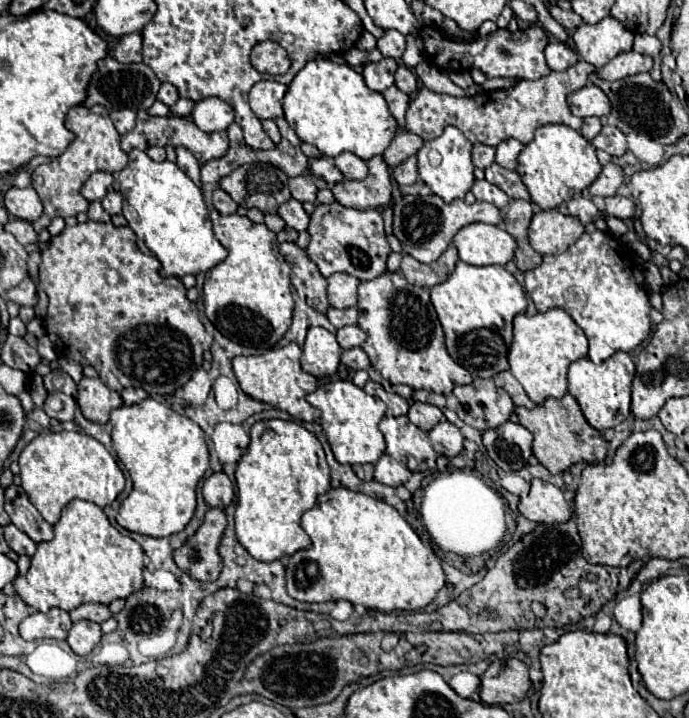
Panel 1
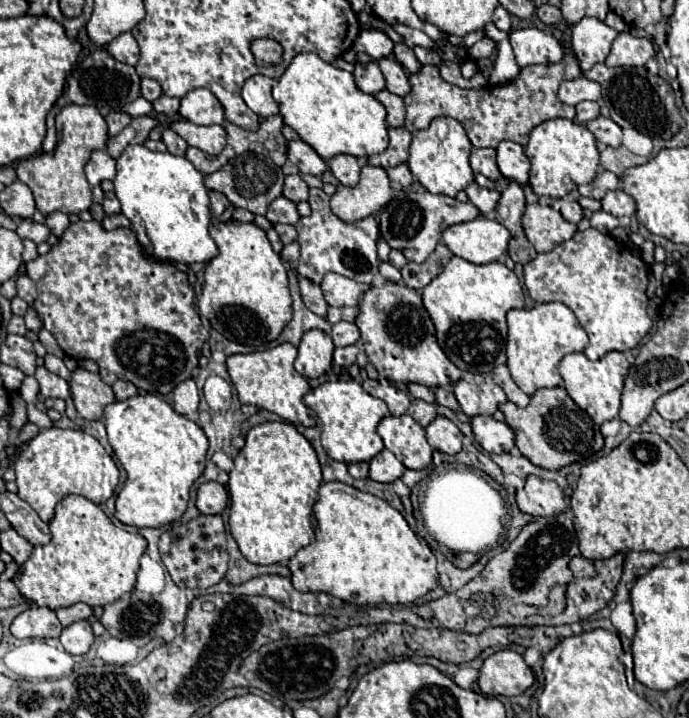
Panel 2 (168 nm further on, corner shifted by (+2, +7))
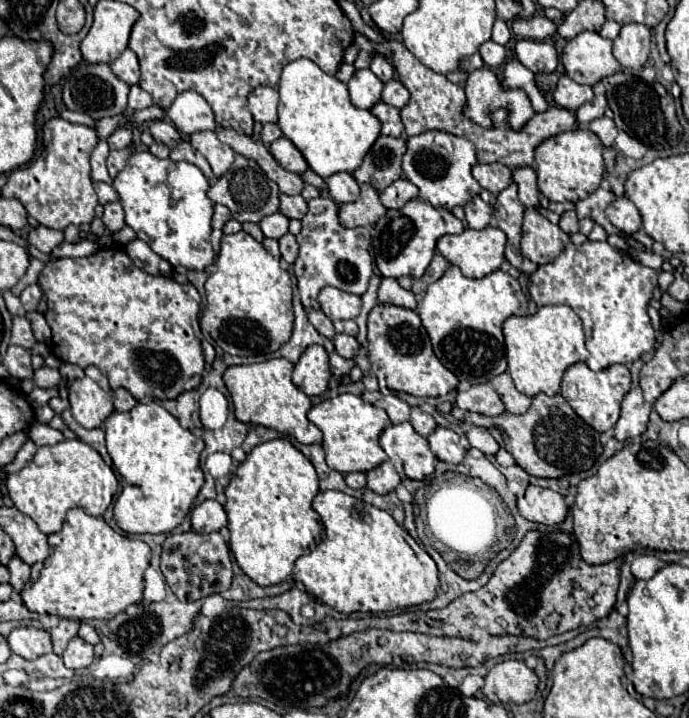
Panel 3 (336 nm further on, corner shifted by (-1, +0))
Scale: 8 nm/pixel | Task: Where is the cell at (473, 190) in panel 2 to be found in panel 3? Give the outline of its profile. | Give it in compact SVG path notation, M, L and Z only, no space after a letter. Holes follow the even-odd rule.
M473 196L465 204L465 222L473 230L487 228L491 222L491 216L493 216L493 208L489 204L485 204L479 196Z

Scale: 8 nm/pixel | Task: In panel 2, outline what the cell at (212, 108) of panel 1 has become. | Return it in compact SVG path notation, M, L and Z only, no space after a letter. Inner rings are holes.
M192 89L182 97L180 115L198 125L222 125L226 121L224 107L208 89Z

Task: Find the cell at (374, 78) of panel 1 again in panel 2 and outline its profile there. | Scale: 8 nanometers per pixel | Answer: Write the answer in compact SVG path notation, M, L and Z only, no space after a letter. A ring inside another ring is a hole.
M356 63L356 85L370 95L376 95L378 91L382 91L386 87L384 75L380 73L380 67L376 63Z

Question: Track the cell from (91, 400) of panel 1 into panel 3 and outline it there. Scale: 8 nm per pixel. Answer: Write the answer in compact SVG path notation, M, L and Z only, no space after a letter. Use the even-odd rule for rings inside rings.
M85 376L69 384L69 404L73 418L83 428L99 428L113 412L113 394Z

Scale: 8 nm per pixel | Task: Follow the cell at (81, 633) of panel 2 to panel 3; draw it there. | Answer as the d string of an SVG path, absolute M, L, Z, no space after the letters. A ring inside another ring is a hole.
M79 636L71 638L71 642L67 644L65 652L63 652L63 662L67 668L71 670L81 670L87 668L93 662L93 646L87 644L85 640L81 640Z

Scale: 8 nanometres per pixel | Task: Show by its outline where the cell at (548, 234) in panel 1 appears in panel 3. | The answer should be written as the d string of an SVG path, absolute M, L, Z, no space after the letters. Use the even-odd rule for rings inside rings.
M535 208L525 210L521 238L521 254L525 258L539 266L549 264L567 246L567 242L569 236L559 226L551 224Z

